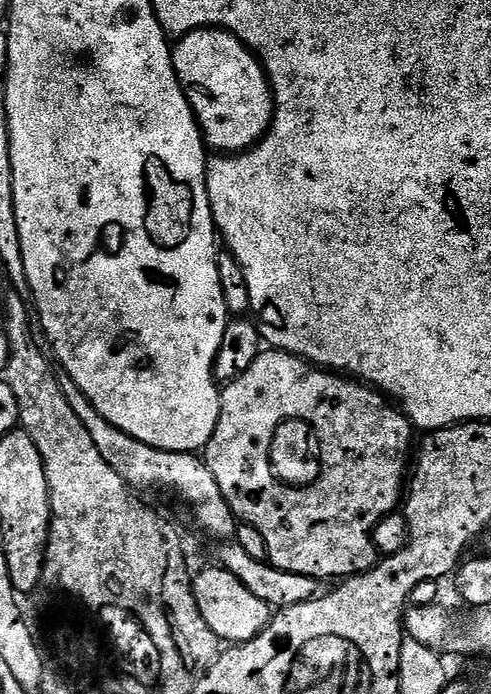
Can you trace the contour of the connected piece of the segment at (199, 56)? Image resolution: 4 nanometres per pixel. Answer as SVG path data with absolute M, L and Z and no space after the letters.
M199 28L190 34L179 37L179 39L175 41L172 50L172 61L174 62L174 70L178 74L178 82L190 102L192 112L196 116L196 121L200 124L200 131L204 134L204 143L209 149L216 148L212 150L220 154L247 152L248 149L255 148L256 144L268 135L268 130L272 127L272 110L274 107L272 103L272 87L268 85L268 75L264 73L264 66L260 63L260 59L256 57L256 53L251 52L238 37L229 32L225 32L223 28Z

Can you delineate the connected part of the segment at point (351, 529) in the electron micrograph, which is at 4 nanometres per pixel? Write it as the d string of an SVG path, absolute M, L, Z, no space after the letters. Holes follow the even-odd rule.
M264 350L261 351L258 358L254 358L254 366L250 366L250 370L246 370L246 374L223 385L220 393L218 422L214 426L214 434L210 438L210 442L202 450L202 459L208 465L210 473L214 476L214 481L222 492L222 497L229 504L236 520L254 526L254 530L258 530L258 534L262 534L262 538L266 538L267 563L272 564L278 570L286 570L290 574L306 574L317 578L325 578L324 576L347 578L358 576L361 572L368 572L378 563L378 553L372 541L372 532L382 517L397 511L398 505L401 503L402 493L406 488L404 455L407 454L408 447L412 444L412 435L414 435L414 429L408 417L400 411L399 407L389 403L377 389L359 379L349 378L347 375L337 374L315 364L309 364L307 360L301 356L293 356L291 352ZM287 420L297 420L300 424L309 424L313 434L316 435L317 442L320 443L320 469L316 472L316 480L310 481L309 484L296 484L300 480L300 452L298 449L292 448L288 452L289 468L284 464L276 464L275 458L272 457L272 443L276 440L276 431L279 430L280 424L286 423Z

